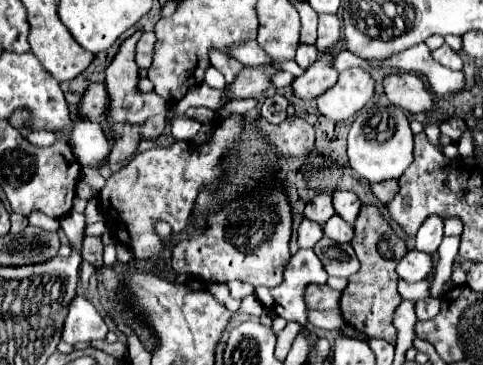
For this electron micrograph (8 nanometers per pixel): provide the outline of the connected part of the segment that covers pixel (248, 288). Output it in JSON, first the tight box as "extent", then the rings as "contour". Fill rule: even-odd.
{"extent":[228,280,254,299],"contour":[[[238,280],[229,282],[228,288],[230,295],[234,299],[242,299],[249,295],[254,295],[254,287],[249,283],[239,282]]]}

